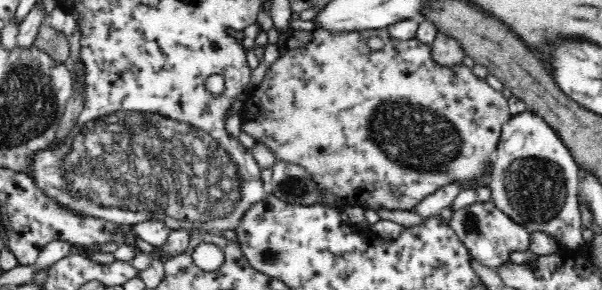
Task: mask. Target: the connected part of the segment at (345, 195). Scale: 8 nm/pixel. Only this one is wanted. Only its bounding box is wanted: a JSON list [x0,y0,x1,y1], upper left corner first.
[239,29,514,211]

